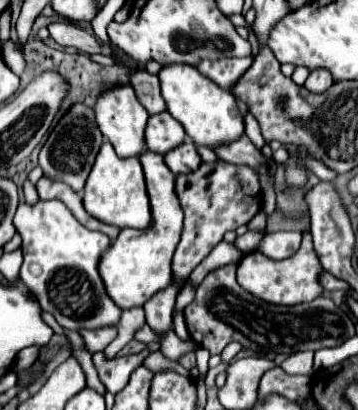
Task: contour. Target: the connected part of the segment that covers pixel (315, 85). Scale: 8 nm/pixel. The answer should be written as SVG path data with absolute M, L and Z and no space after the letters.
M314 69L314 71L310 71L310 75L308 75L308 79L306 79L304 85L306 85L308 91L322 93L322 91L326 91L332 83L334 83L334 79L330 77L328 69Z

